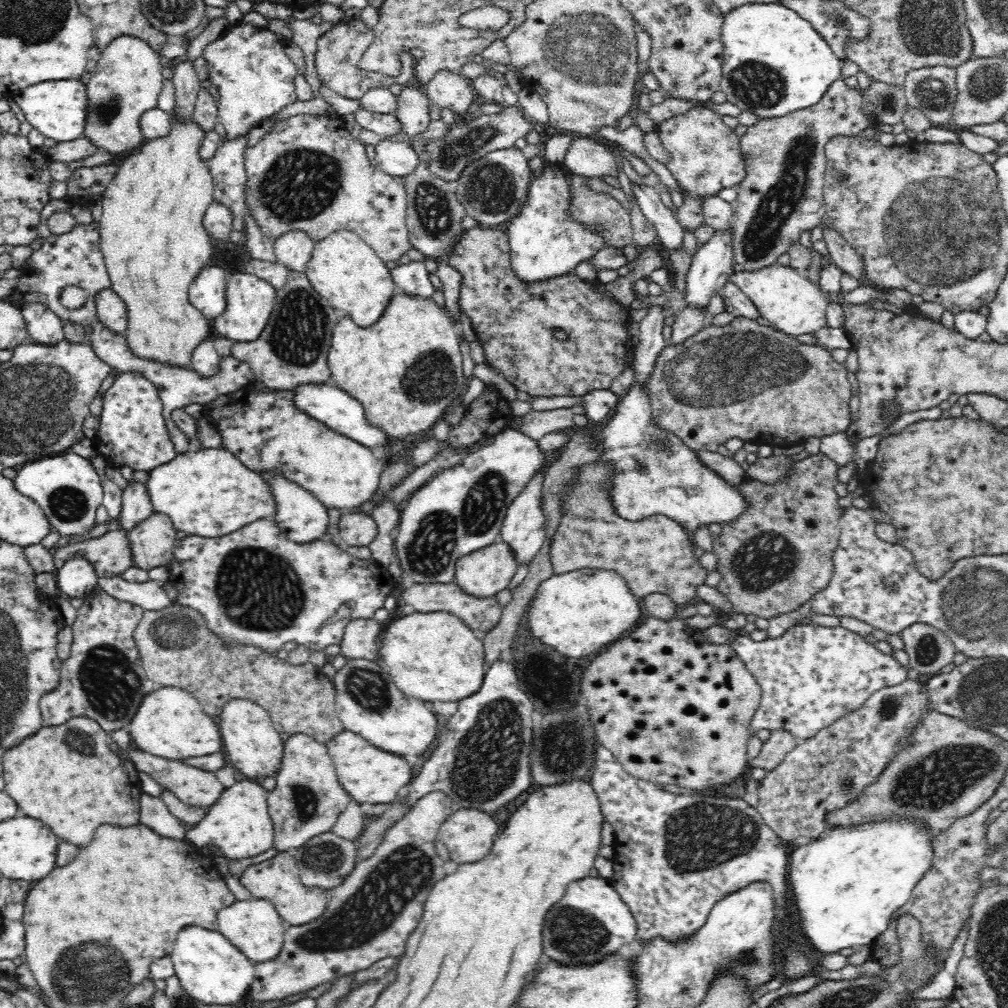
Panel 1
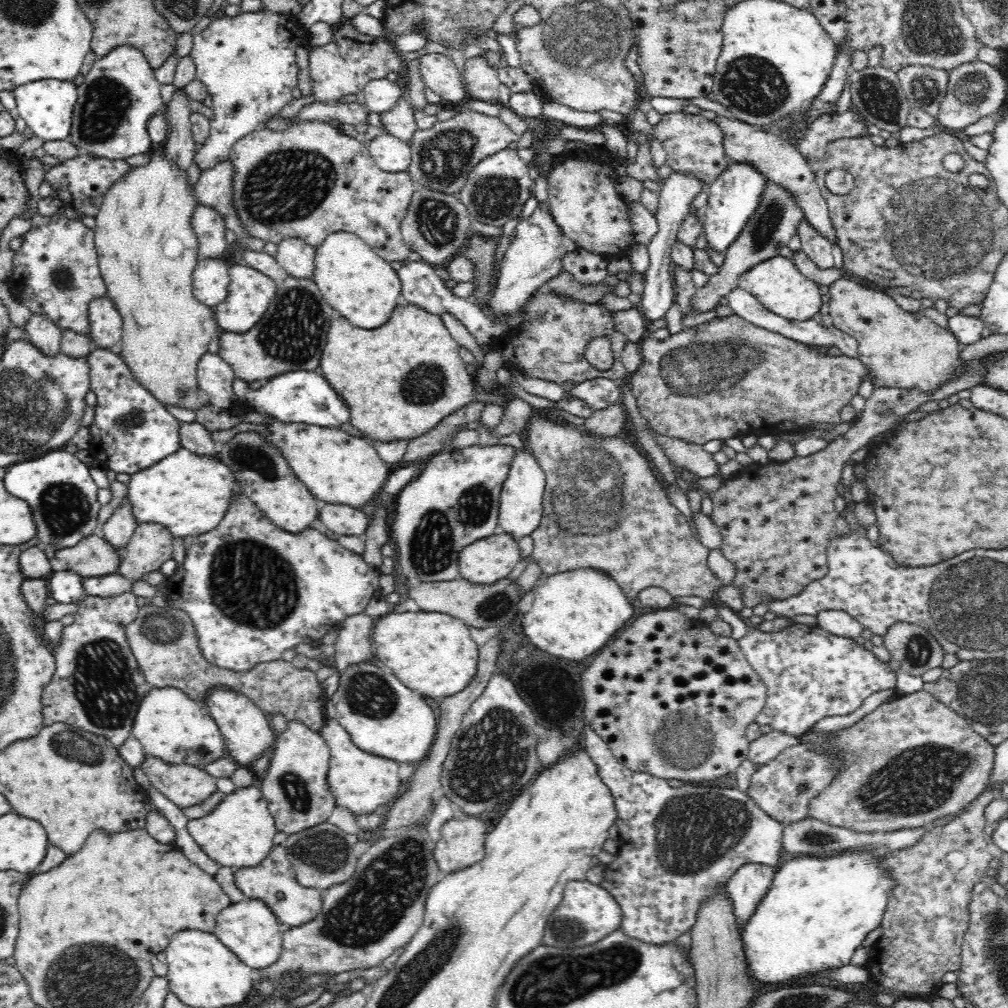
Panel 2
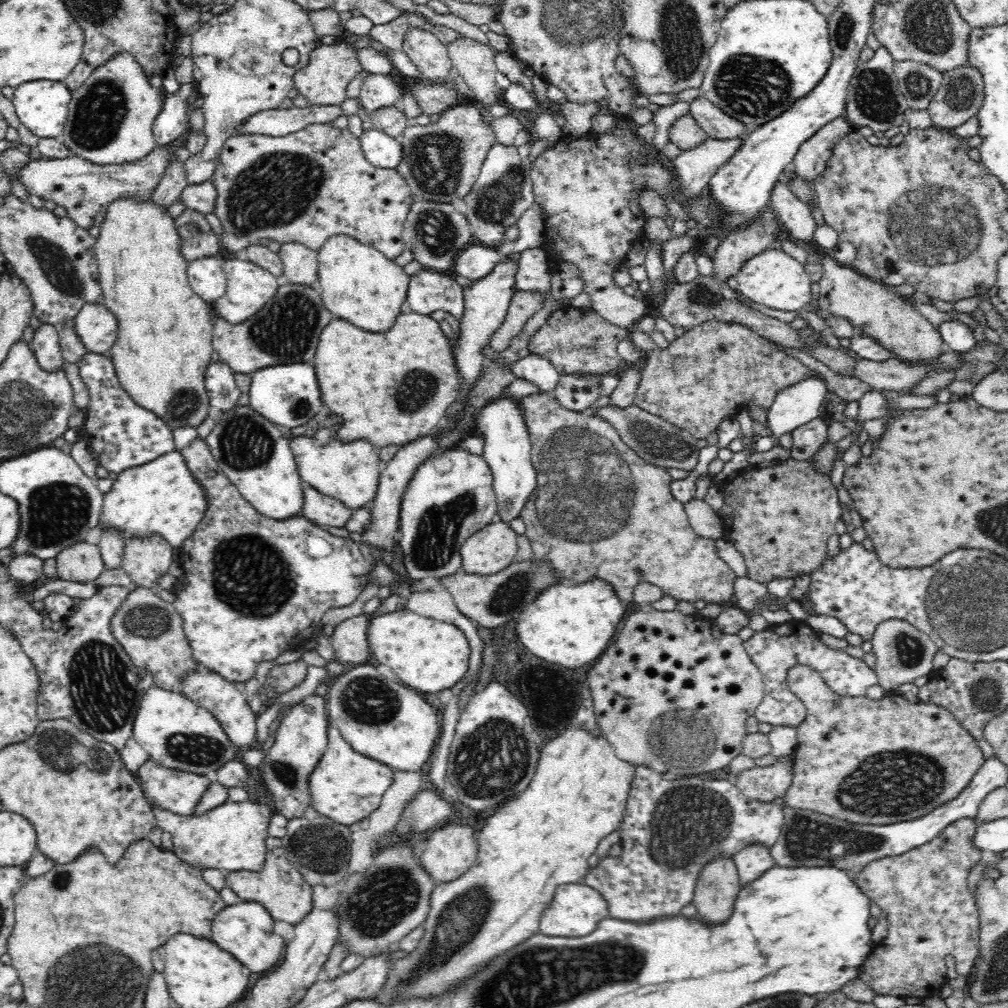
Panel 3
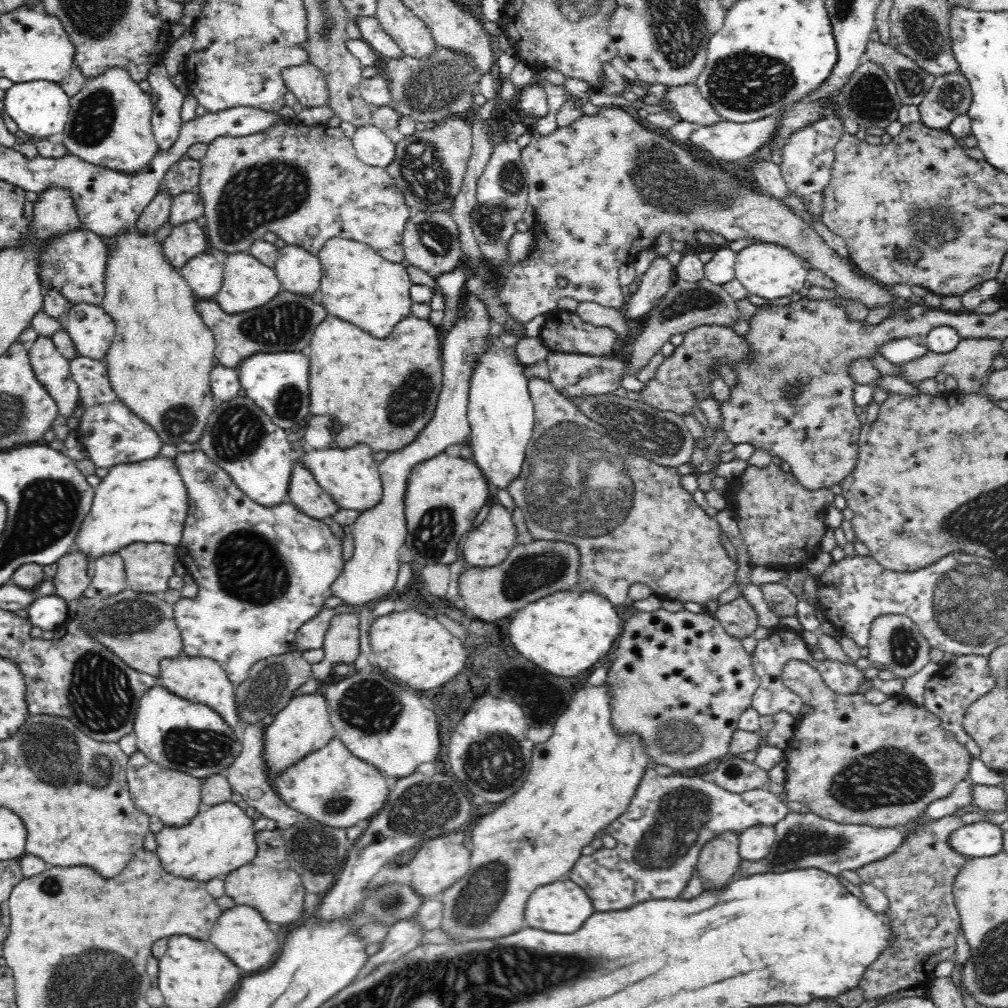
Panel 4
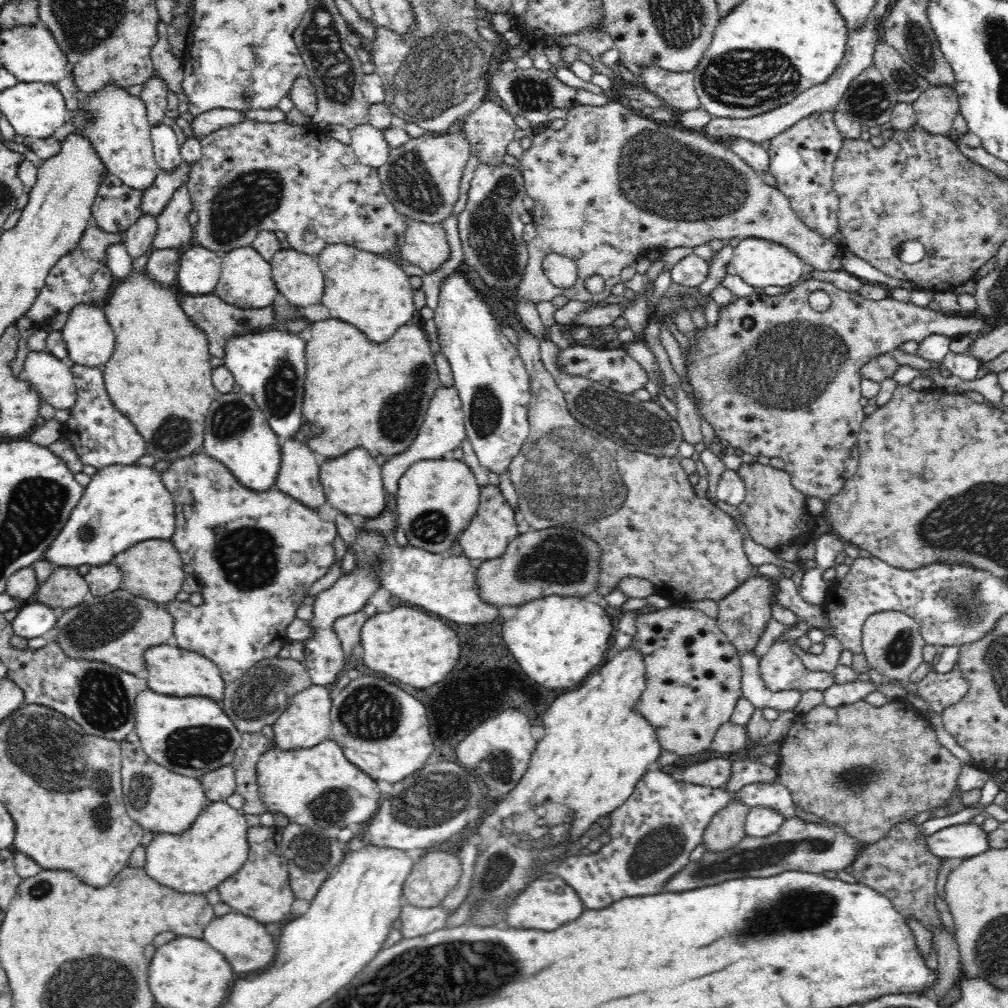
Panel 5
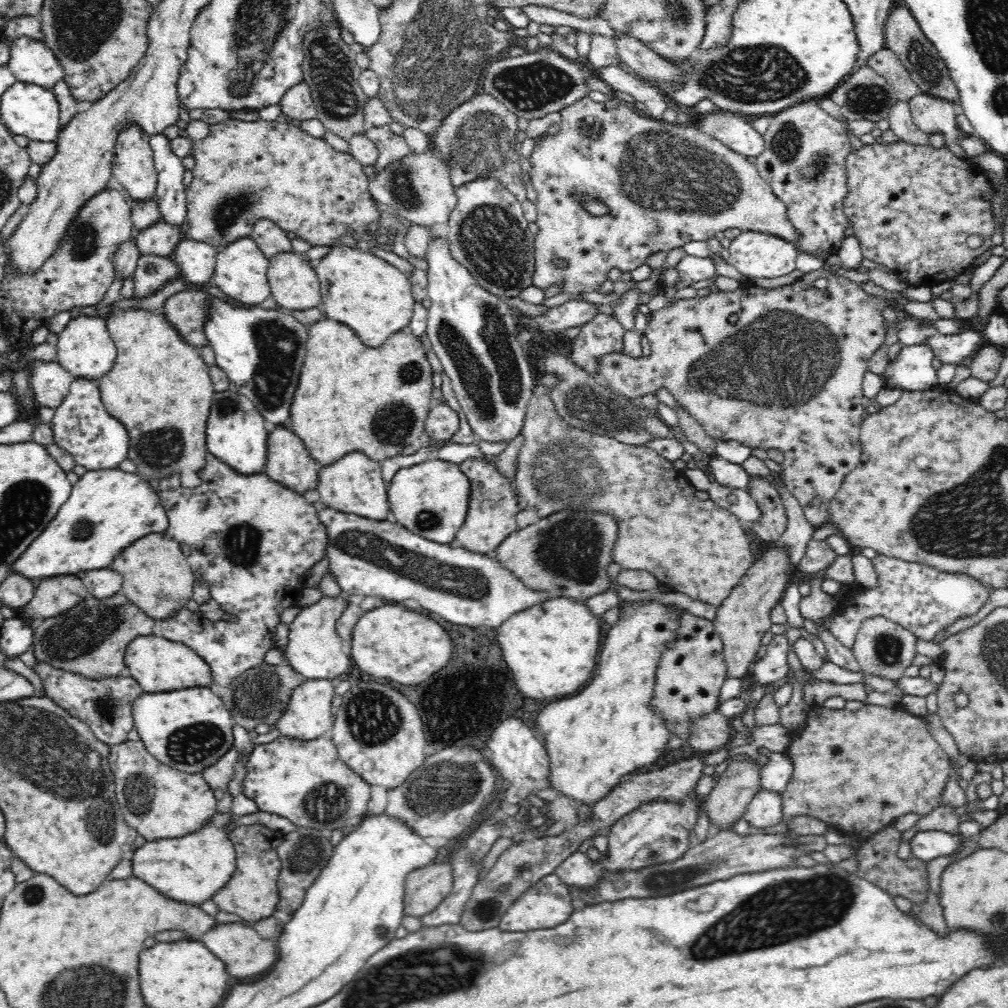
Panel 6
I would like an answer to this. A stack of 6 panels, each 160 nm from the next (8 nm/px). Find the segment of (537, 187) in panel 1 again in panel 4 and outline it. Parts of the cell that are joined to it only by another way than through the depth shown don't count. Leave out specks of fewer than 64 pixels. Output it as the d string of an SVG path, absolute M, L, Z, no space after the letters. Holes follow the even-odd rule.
M470 294L466 302L459 308L459 317L454 326L445 334L444 347L441 348L441 360L443 371L443 384L438 396L437 406L428 422L428 425L420 431L420 434L410 444L403 449L389 453L389 455L379 464L379 473L382 480L383 495L380 502L370 510L360 513L360 516L353 524L354 552L349 561L345 561L343 571L332 584L332 596L341 598L346 606L360 606L361 604L386 597L392 592L398 576L398 548L405 543L407 536L407 522L405 519L405 491L407 490L409 473L419 462L424 462L434 458L452 444L465 444L468 441L470 433L470 424L467 420L468 391L470 391L472 376L475 372L475 366L479 364L479 357L489 350L490 341L490 316L486 305L476 297Z

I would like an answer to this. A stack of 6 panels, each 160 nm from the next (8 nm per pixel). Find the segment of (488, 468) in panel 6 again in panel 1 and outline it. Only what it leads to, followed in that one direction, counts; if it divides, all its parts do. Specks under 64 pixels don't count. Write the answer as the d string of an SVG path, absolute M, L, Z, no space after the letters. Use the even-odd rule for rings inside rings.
M504 542L492 543L456 562L454 582L476 598L495 596L507 588L519 565L515 553Z

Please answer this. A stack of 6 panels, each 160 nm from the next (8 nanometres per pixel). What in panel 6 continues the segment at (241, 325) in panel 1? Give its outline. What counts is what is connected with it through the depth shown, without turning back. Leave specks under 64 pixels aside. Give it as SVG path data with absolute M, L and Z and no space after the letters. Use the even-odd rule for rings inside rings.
M251 237L238 238L218 250L211 284L220 288L224 294L244 304L264 305L271 301L272 294L268 284L268 267L269 260Z

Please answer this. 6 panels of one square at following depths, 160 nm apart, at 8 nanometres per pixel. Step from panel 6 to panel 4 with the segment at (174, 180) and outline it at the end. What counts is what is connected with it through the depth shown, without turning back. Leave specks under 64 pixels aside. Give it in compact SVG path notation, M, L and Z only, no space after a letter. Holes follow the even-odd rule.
M158 64L158 66L151 68L147 80L151 86L151 95L157 96L157 101L155 102L151 116L151 127L159 150L166 152L165 150L168 150L176 142L180 132L180 126L184 123L180 112L182 112L182 102L184 102L185 96L184 93L170 81L168 70L166 70L164 64Z

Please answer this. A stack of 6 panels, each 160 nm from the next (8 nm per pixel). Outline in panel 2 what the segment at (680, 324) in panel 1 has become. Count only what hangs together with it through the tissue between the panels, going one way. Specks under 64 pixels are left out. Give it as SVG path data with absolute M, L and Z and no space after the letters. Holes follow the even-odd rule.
M766 181L764 192L761 194L760 204L758 204L755 213L746 222L738 238L732 242L729 248L726 248L724 264L720 266L719 271L715 275L709 276L708 282L703 287L697 289L694 293L691 300L691 314L702 314L702 312L712 310L716 304L719 304L720 298L726 297L733 288L738 287L738 279L747 270L750 270L756 264L760 264L760 262L764 262L764 260L768 260L768 258L778 256L778 250L782 246L788 246L788 242L792 240L792 236L796 234L796 226L802 220L805 220L804 212L800 209L800 205L796 203L796 199L792 197L792 193L772 181Z

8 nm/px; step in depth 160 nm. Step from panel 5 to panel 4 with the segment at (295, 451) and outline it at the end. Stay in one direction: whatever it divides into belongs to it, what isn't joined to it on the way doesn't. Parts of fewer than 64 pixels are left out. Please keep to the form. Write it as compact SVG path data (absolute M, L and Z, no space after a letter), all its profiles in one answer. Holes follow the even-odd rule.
M299 459L294 460L292 472L288 500L304 514L322 520L327 516L334 516L341 509L328 493L322 491L312 472Z

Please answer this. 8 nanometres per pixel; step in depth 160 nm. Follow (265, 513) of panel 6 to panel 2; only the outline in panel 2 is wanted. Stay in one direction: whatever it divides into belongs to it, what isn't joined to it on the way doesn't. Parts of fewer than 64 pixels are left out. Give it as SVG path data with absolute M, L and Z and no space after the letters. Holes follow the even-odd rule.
M180 421L179 435L181 446L190 450L191 453L212 457L216 457L218 454L219 444L210 437L210 430L207 430L200 422L185 423ZM238 494L230 500L228 512L224 514L224 522L218 524L218 528L210 530L204 534L199 534L197 537L187 537L184 542L185 556L184 562L180 568L182 582L177 591L176 589L170 592L165 592L168 598L169 606L177 609L182 609L188 613L189 618L196 629L196 637L200 641L200 650L204 658L208 662L220 668L230 669L234 671L247 671L261 662L270 662L273 660L282 659L282 653L288 648L294 648L297 644L317 645L320 638L324 634L333 633L337 627L349 616L354 614L362 614L368 606L368 602L372 598L380 598L381 594L376 594L380 591L379 575L368 566L361 554L348 551L342 547L338 541L334 541L326 535L320 533L317 529L306 528L298 534L292 534L286 530L282 530L279 526L273 524L268 517L246 496L246 494Z

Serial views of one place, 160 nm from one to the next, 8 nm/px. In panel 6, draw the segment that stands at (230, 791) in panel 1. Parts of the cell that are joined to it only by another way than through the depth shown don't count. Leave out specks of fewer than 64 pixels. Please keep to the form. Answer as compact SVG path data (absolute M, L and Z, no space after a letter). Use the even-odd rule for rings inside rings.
M216 812L212 822L181 838L147 841L132 854L132 875L142 879L160 894L190 905L202 904L224 888L236 872L236 850L227 834L232 813Z

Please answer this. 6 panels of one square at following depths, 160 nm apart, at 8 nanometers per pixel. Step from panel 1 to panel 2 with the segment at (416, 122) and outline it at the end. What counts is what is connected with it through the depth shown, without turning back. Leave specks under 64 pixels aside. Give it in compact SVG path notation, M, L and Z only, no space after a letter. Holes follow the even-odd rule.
M402 96L392 110L378 114L376 122L384 125L388 134L409 142L418 130L414 111L415 108Z

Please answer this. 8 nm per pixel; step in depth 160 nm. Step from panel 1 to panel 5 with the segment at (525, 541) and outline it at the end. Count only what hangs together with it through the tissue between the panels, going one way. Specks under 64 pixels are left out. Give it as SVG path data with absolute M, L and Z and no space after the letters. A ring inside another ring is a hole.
M452 273L440 280L438 306L434 310L434 322L441 352L448 359L454 374L454 386L460 395L465 413L467 439L470 441L480 466L486 470L502 473L509 470L512 459L520 452L529 432L528 404L531 389L528 372L525 370L517 346L502 333L502 321L497 318L484 297L462 273Z

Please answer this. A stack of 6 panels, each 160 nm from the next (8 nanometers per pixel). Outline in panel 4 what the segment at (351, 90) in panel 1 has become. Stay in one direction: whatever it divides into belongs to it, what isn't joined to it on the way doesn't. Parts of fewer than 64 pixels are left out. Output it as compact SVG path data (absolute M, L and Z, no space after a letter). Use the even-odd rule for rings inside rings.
M308 62L282 69L282 78L288 90L296 96L304 108L324 106L328 102L328 85L324 72Z

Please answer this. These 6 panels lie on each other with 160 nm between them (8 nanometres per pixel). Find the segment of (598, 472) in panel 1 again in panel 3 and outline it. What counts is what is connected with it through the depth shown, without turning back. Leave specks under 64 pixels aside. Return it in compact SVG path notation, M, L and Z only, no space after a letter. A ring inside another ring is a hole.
M538 392L520 398L522 410L524 410L524 419L528 427L531 442L531 461L537 474L537 488L528 498L526 506L520 512L526 531L533 550L535 560L548 560L551 568L557 572L557 578L562 581L569 581L571 584L584 582L591 578L600 578L608 581L613 586L616 595L624 603L633 600L633 592L640 581L651 582L660 587L662 593L674 599L685 600L694 603L697 600L704 602L716 602L721 604L730 603L734 596L734 581L736 575L734 571L719 557L713 538L702 538L695 533L688 520L684 505L680 503L670 492L670 485L673 479L668 474L668 469L653 465L640 458L635 450L632 450L618 434L618 431L612 425L599 417L588 416L587 412L576 412L560 406L559 402L552 394Z

